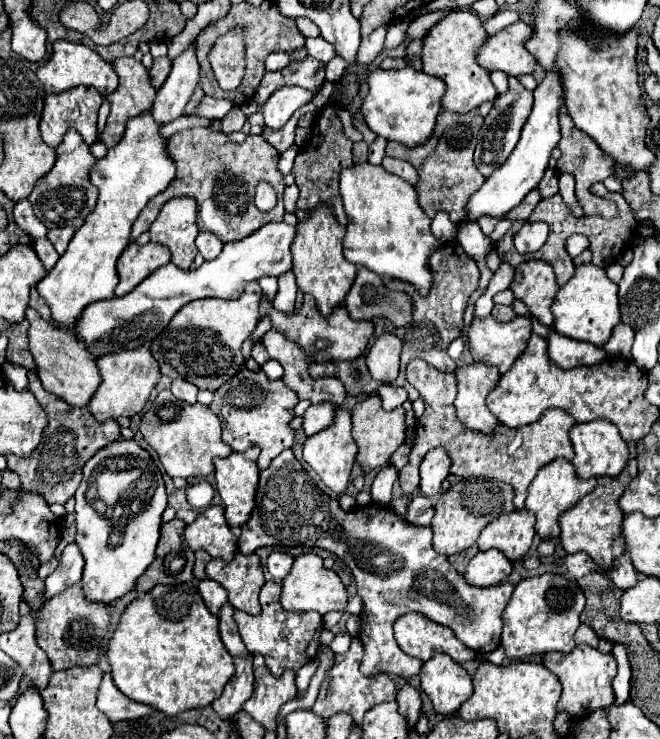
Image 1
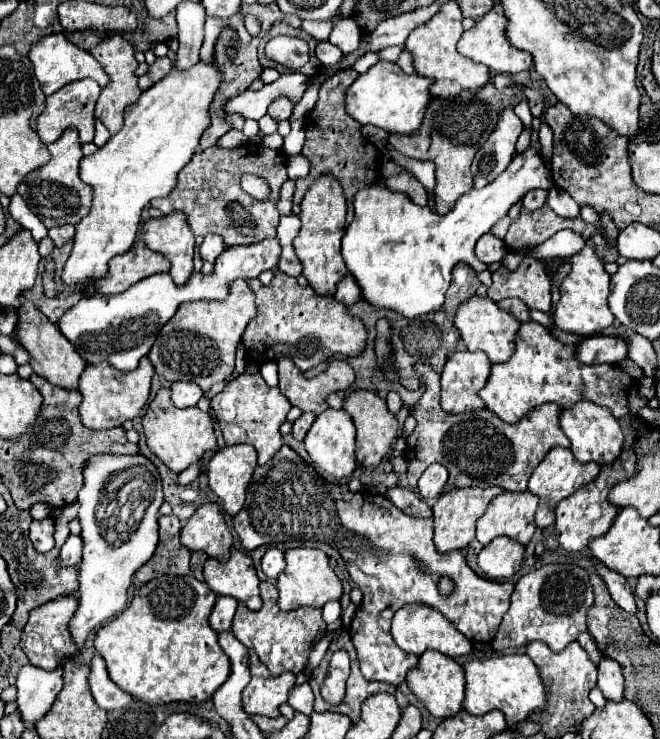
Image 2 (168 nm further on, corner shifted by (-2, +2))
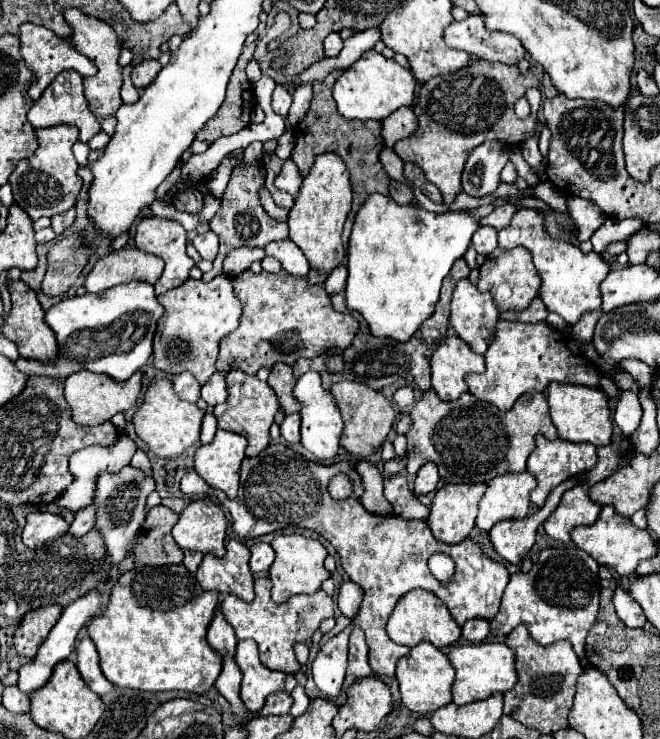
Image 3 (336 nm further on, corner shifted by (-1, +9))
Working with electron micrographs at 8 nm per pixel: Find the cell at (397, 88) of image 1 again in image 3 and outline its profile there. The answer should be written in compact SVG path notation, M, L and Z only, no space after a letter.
M365 51L351 67L347 67L333 85L333 99L339 113L345 119L369 121L385 119L403 105L413 105L415 97L415 77L409 69L403 69L395 59L385 59L377 51Z

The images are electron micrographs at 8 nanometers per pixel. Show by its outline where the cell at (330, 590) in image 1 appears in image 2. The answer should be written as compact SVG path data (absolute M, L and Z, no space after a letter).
M292 548L286 550L286 568L278 576L278 606L280 610L296 610L300 606L310 608L322 608L330 600L342 598L342 582L334 574L334 570L328 564L328 556L318 548Z

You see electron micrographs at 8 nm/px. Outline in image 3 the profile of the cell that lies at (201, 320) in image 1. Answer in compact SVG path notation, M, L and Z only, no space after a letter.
M219 275L211 283L187 279L183 285L157 297L165 311L157 323L153 339L153 365L167 377L191 371L197 381L205 385L205 381L215 373L221 337L239 327L243 311L243 305L233 293L231 279L227 275Z

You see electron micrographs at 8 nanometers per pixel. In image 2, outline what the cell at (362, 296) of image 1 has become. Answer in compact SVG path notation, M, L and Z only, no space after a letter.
M346 274L340 282L338 282L338 288L336 288L336 294L334 298L338 302L342 302L344 306L354 306L356 302L360 302L360 286L356 286L356 280L352 278L352 274Z

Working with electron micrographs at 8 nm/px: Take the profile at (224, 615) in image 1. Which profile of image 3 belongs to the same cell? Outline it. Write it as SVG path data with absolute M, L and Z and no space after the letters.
M227 657L223 661L223 671L219 675L219 679L215 681L215 687L219 689L219 693L231 703L233 711L237 717L245 717L247 709L243 707L241 699L239 699L239 685L241 685L241 671L235 663L235 659Z

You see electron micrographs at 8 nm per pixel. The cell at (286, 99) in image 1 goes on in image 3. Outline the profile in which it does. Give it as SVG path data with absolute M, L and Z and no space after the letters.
M277 85L273 91L273 111L281 117L287 117L289 107L291 107L291 93L287 91L287 87Z

